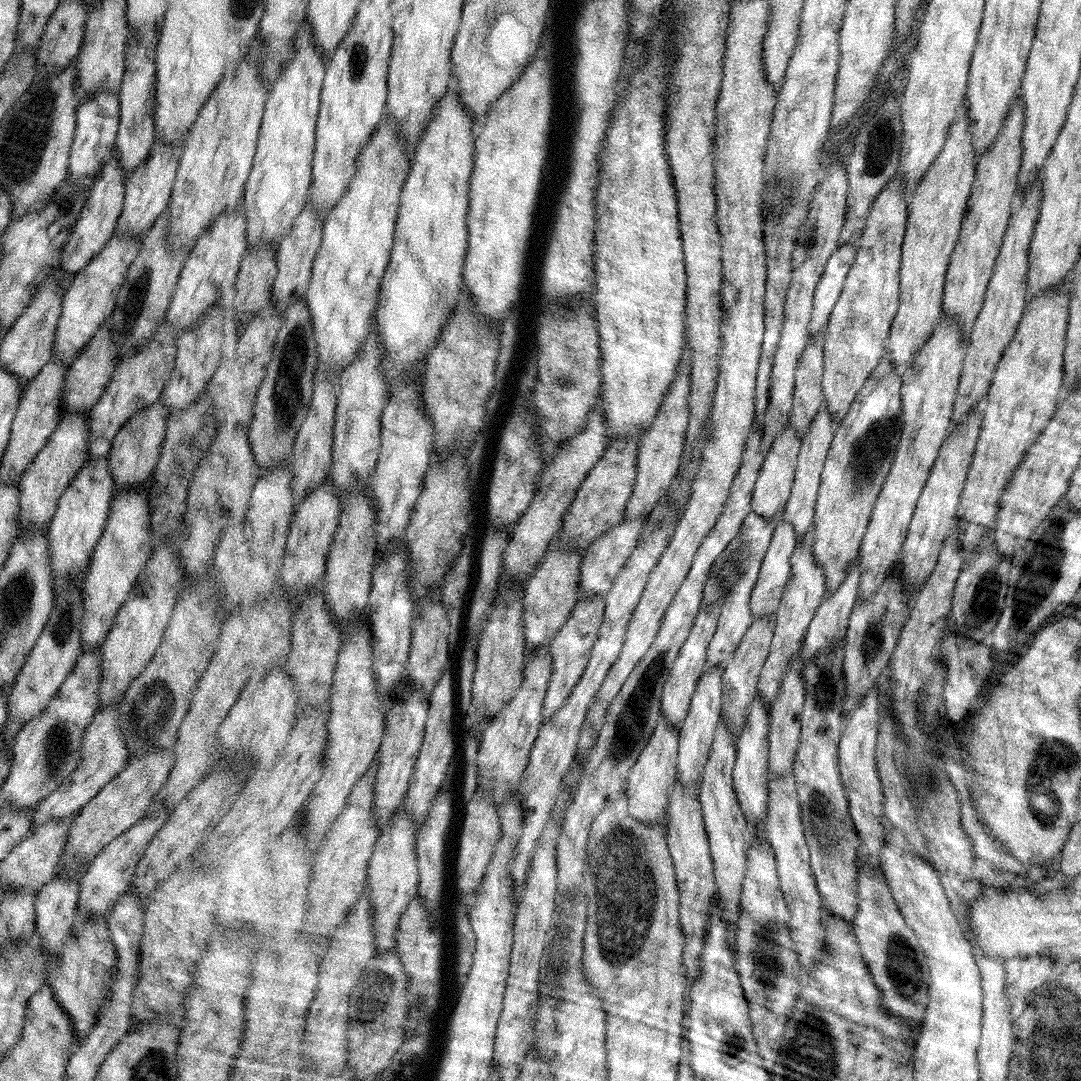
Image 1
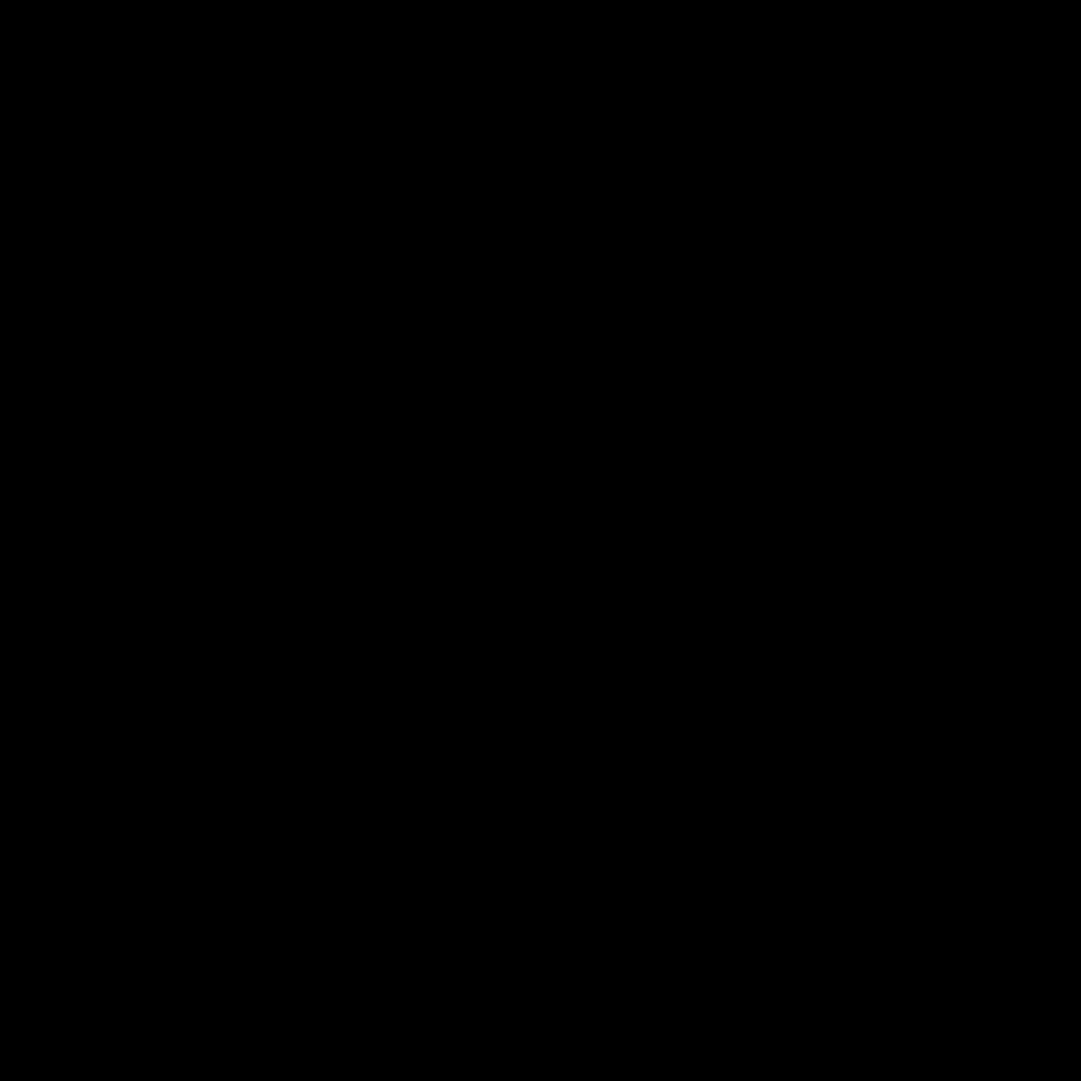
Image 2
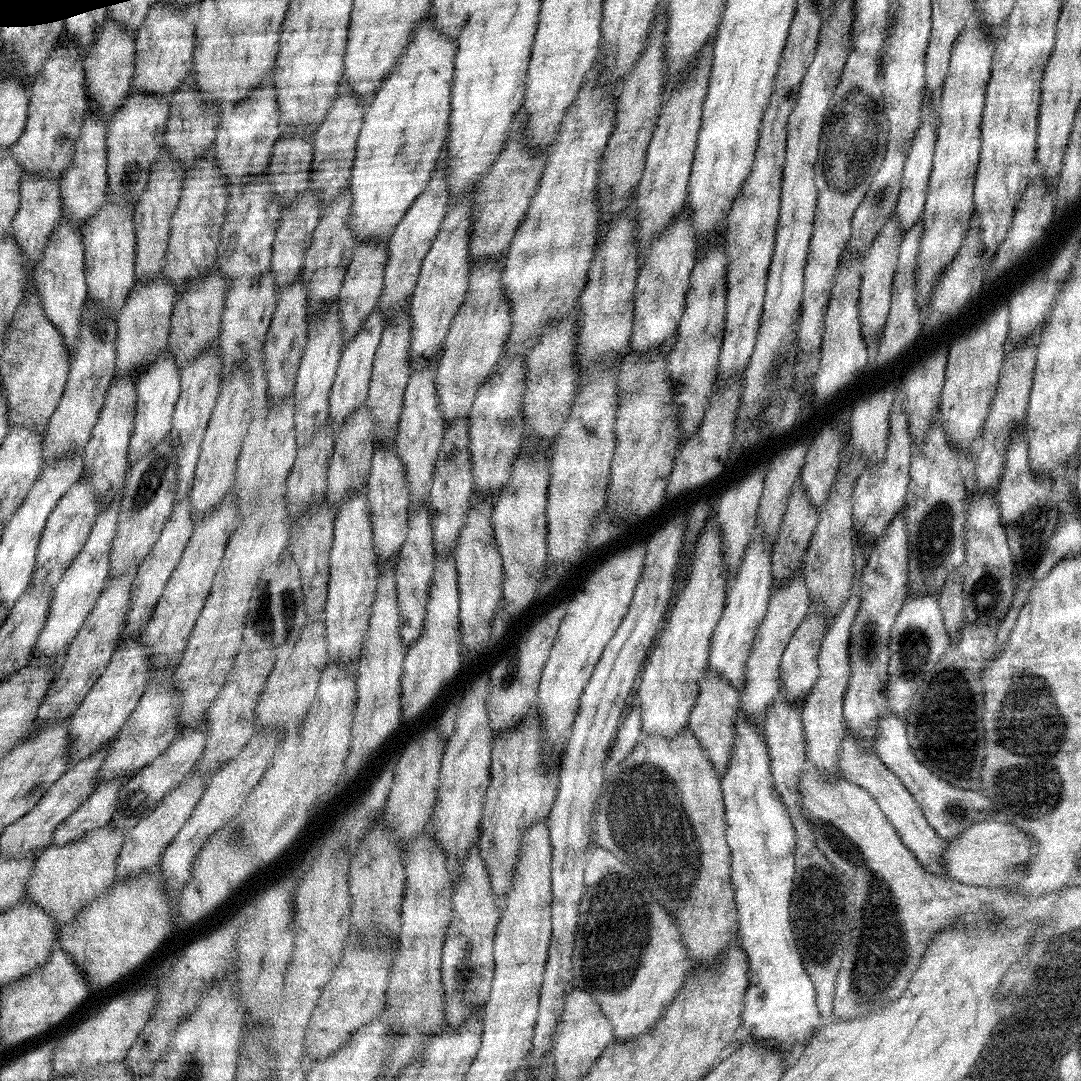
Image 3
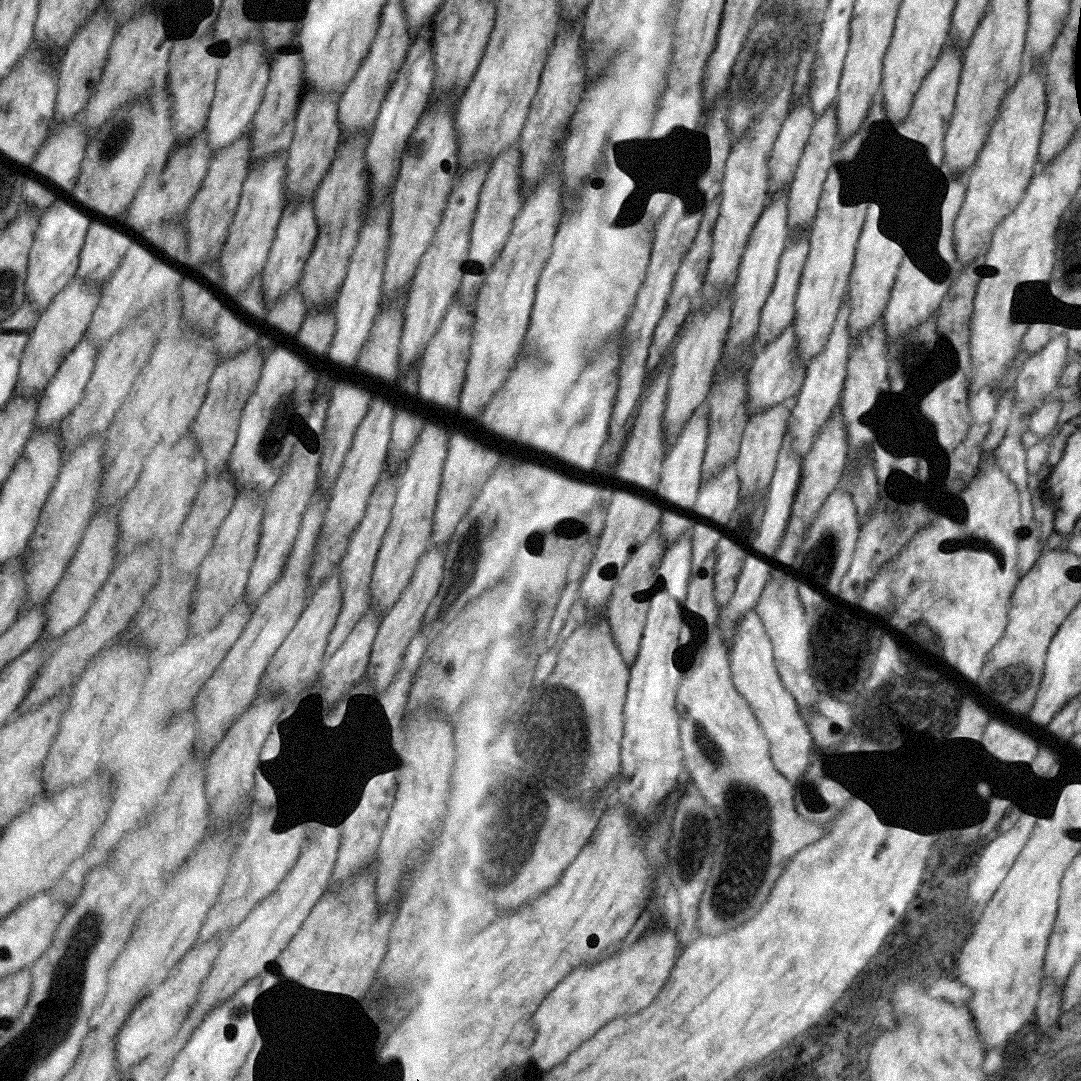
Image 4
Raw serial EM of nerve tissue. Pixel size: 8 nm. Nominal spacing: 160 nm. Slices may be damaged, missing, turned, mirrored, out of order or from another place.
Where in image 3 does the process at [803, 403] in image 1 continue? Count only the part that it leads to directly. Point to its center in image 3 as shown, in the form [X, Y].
[878, 275]

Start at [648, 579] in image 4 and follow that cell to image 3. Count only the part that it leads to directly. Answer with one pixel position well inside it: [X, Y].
[714, 725]

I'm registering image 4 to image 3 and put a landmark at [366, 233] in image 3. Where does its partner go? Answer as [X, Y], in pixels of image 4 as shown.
[298, 146]

